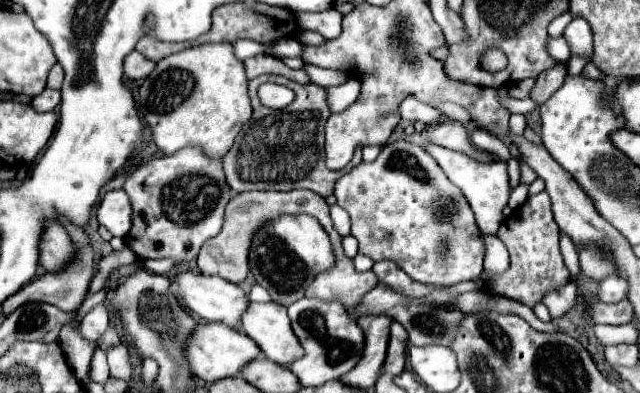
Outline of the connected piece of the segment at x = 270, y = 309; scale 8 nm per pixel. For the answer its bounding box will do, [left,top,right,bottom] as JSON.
[241,301,303,365]

